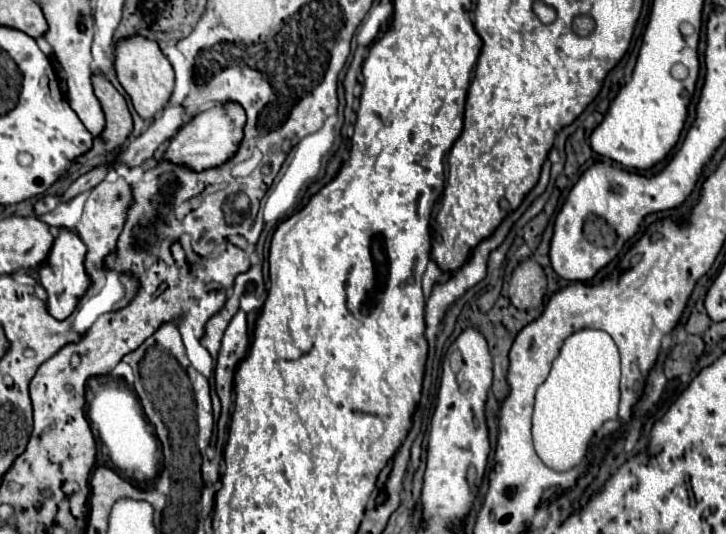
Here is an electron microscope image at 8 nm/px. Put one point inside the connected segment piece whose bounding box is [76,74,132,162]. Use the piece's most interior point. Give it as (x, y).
(118, 120)

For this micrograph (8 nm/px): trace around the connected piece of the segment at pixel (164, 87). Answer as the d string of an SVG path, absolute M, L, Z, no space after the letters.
M126 38L126 42L116 42L114 70L116 70L118 82L122 84L126 94L130 94L134 110L142 118L154 118L156 112L164 108L174 86L174 72L168 58L162 54L156 42L150 42L150 38Z

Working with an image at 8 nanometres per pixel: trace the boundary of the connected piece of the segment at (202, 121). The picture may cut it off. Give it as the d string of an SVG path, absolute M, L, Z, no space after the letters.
M222 104L210 110L198 112L188 124L184 124L178 134L168 142L164 156L176 164L188 164L194 170L206 170L224 164L236 152L242 140L242 128L246 122L246 114L238 104Z

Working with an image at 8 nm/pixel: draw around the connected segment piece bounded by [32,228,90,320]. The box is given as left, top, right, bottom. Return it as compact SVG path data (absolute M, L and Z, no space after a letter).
M58 228L58 234L52 242L48 258L42 262L42 266L32 270L38 276L38 284L46 290L48 312L58 320L64 320L72 314L78 298L86 292L86 288L90 284L90 280L84 272L84 254L86 254L86 244L82 242L82 238L76 232L70 228Z

